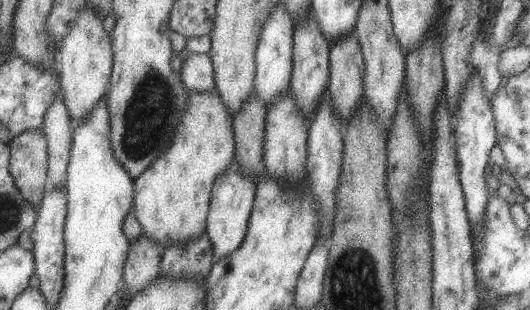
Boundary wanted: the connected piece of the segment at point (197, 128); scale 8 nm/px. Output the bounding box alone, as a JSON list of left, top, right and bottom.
[133,86,235,246]

